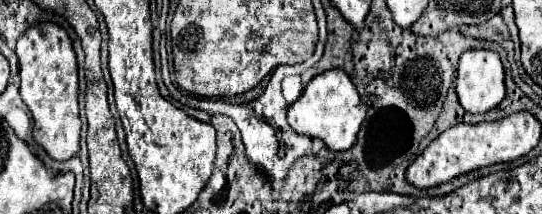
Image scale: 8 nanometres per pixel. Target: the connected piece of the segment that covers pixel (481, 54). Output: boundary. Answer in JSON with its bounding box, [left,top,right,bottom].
[456,49,506,113]

